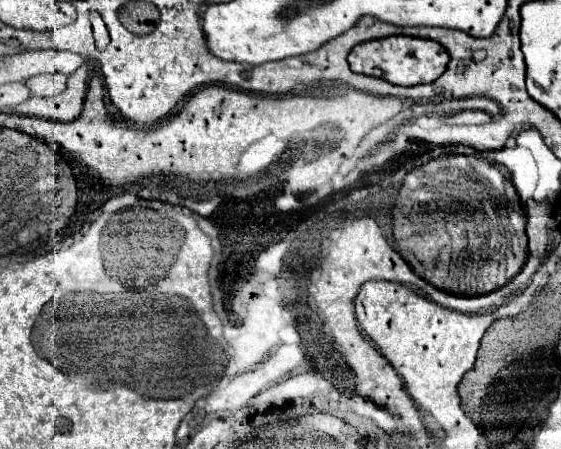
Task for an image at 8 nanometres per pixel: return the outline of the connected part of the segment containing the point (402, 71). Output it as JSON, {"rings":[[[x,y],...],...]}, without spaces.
{"rings":[[[393,35],[383,37],[367,43],[359,43],[349,53],[349,65],[353,73],[377,77],[383,81],[389,81],[393,85],[421,85],[421,83],[433,83],[439,79],[449,63],[447,49],[431,39],[419,39],[419,37],[405,37],[405,35]]]}

